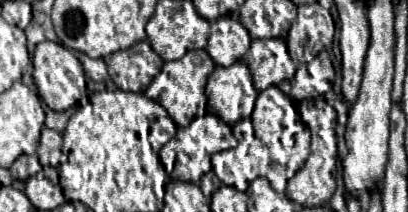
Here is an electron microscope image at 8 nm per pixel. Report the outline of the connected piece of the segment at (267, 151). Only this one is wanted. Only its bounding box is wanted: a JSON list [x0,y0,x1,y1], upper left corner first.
[211,86,309,191]

